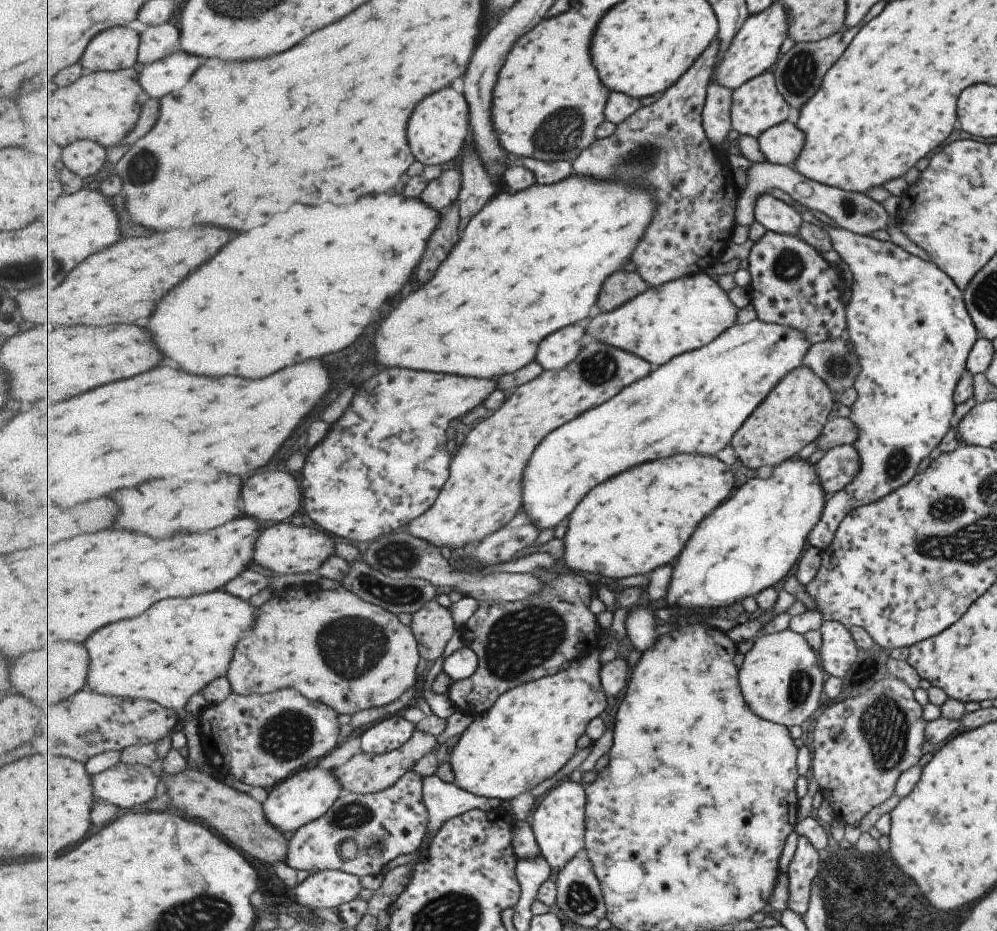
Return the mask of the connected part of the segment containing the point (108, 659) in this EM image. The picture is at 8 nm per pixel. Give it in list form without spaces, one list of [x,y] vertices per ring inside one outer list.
[[[220,589],[193,597],[176,597],[153,604],[145,614],[109,624],[84,643],[90,657],[91,666],[87,677],[87,688],[101,695],[114,695],[122,698],[149,700],[174,711],[182,721],[182,732],[187,736],[189,757],[188,766],[198,769],[201,764],[210,766],[202,740],[199,715],[187,710],[189,700],[202,692],[213,680],[228,674],[236,645],[256,622],[257,608],[244,599],[232,596]]]

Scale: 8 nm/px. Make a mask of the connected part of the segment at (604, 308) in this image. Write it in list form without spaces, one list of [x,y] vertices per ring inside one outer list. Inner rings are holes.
[[[618,271],[604,283],[597,302],[598,307],[603,313],[612,312],[645,293],[649,288],[651,287],[641,278],[638,271]]]

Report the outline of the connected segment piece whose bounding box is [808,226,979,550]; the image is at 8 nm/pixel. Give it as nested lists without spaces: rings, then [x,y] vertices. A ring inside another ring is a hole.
[[[827,226],[826,232],[829,235],[830,246],[833,251],[839,255],[839,259],[843,264],[847,264],[852,275],[852,284],[850,285],[851,294],[849,294],[848,302],[848,334],[846,340],[854,348],[855,357],[858,359],[858,374],[855,376],[853,382],[853,389],[857,393],[857,399],[853,405],[849,407],[848,420],[855,426],[856,440],[852,443],[852,448],[860,458],[860,469],[857,470],[852,482],[849,482],[844,489],[829,496],[829,501],[825,502],[824,513],[821,514],[820,521],[817,522],[816,527],[811,531],[808,537],[809,545],[815,549],[825,549],[833,539],[838,523],[849,513],[852,509],[857,509],[859,506],[867,505],[868,503],[876,502],[897,488],[904,486],[917,472],[917,466],[923,458],[938,447],[939,442],[948,434],[951,420],[953,416],[955,403],[953,401],[953,394],[957,382],[960,380],[961,374],[966,370],[966,359],[968,358],[971,348],[978,340],[976,327],[970,320],[969,314],[965,309],[964,301],[962,300],[962,292],[951,281],[949,276],[946,276],[936,265],[931,262],[924,262],[917,256],[911,256],[902,250],[899,246],[895,246],[890,241],[881,242],[870,238],[869,235],[857,235],[851,231],[844,230],[840,227],[830,228]]]

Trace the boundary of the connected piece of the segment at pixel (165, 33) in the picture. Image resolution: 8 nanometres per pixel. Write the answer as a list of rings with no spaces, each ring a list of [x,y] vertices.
[[[173,24],[147,27],[140,34],[139,68],[171,55],[179,38],[179,30]]]

